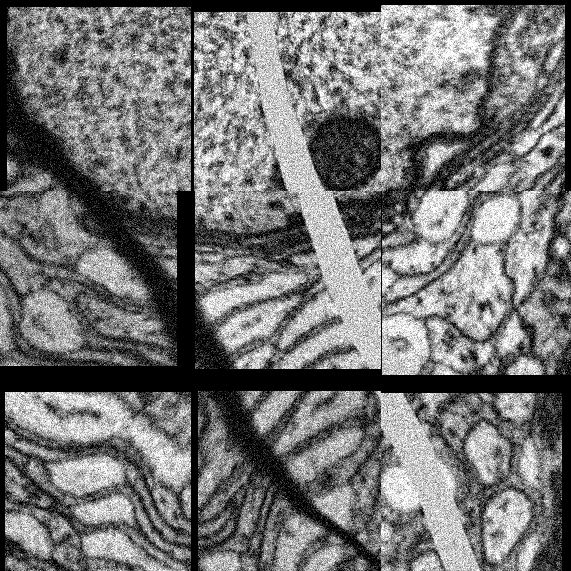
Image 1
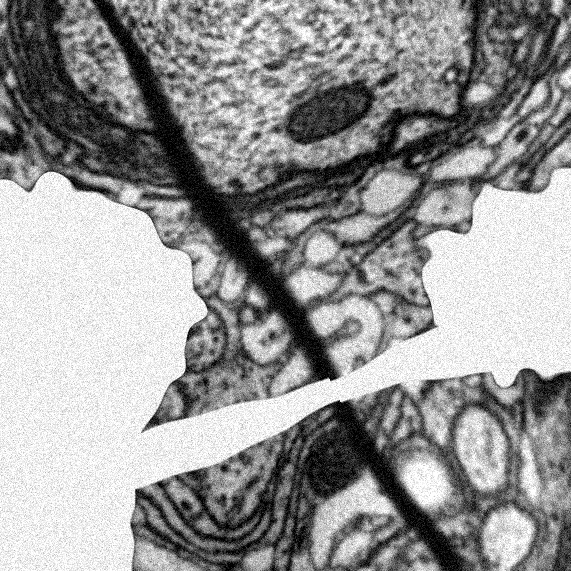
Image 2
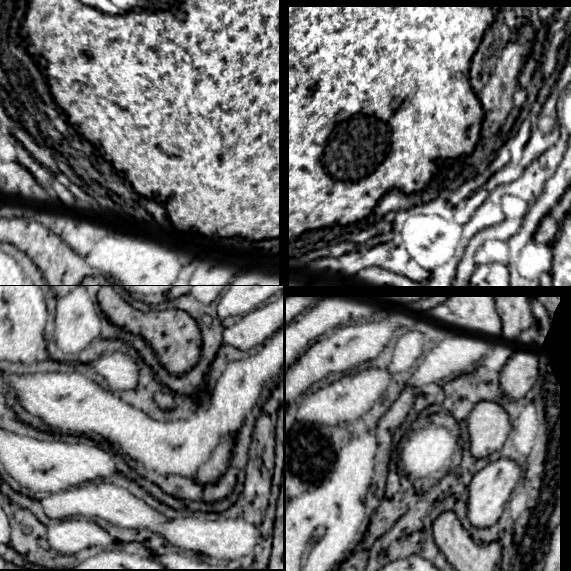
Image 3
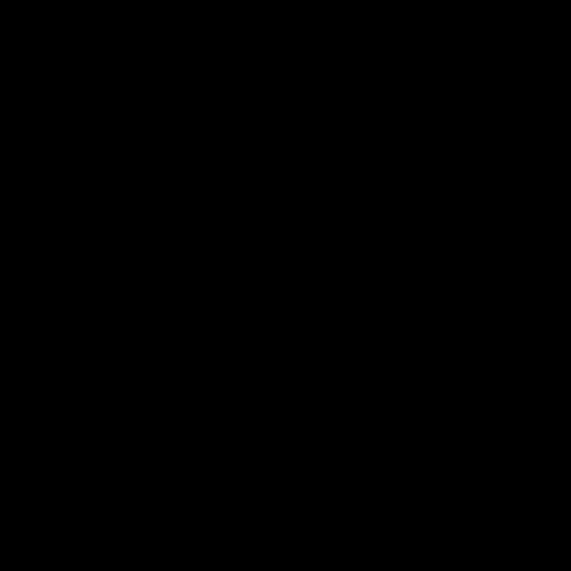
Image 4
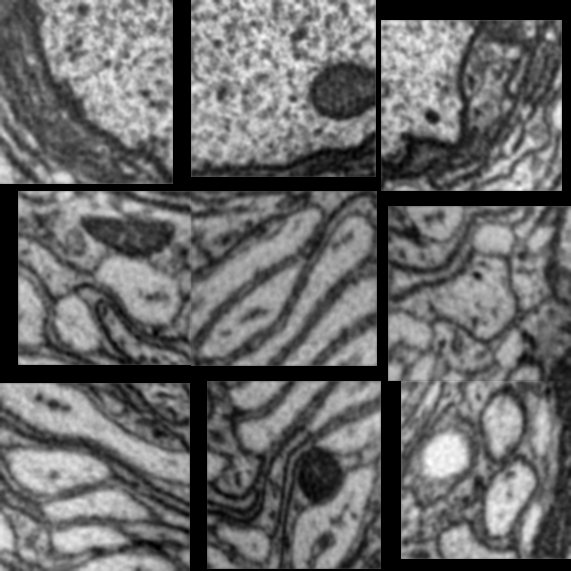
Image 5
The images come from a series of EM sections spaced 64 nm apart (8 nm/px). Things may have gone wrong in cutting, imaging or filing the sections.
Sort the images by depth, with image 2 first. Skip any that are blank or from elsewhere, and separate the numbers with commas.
2, 1, 5, 3

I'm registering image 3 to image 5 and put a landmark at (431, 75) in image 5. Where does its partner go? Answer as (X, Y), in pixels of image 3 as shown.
(442, 74)

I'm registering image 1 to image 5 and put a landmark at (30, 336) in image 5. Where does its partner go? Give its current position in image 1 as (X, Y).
(4, 343)

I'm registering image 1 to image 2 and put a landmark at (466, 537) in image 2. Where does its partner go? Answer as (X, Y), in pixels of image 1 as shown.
(474, 518)

